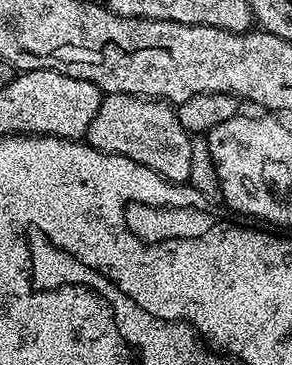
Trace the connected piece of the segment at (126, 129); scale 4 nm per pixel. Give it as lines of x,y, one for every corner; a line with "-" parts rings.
127,93
106,94
91,121
87,141
101,152
110,151
139,161
139,165
147,165
147,169
159,173
170,184
189,183
194,140
181,124
176,110
164,99
147,99
143,95

